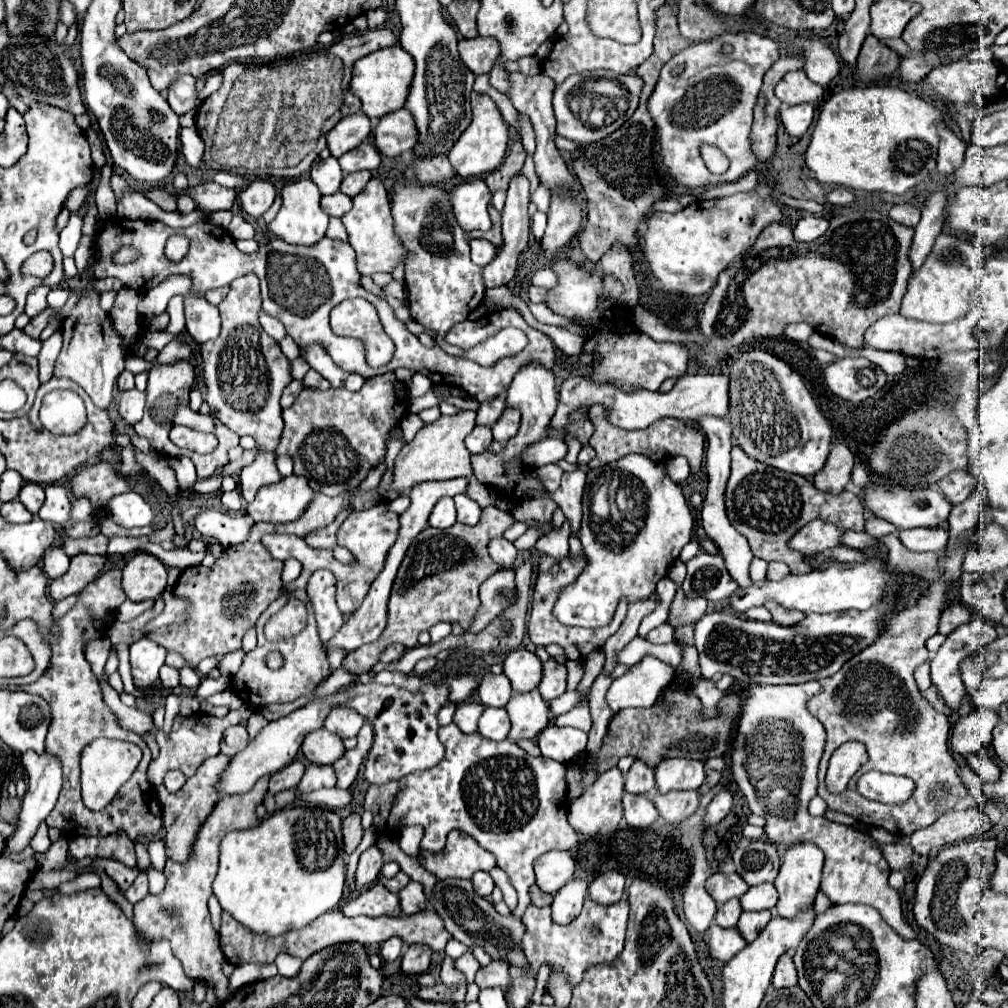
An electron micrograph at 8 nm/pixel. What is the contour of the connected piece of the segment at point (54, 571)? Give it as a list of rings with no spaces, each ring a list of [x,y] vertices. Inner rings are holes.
[[[50,548],[50,550],[46,550],[46,554],[44,554],[44,558],[42,558],[44,574],[54,580],[54,578],[66,574],[68,562],[70,562],[70,558],[68,558],[60,548]]]

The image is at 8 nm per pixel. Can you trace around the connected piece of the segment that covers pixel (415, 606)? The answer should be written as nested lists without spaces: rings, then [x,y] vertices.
[[[486,506],[476,526],[456,522],[448,530],[430,526],[422,534],[418,534],[412,546],[408,548],[400,564],[398,576],[394,580],[388,602],[386,630],[382,632],[378,642],[360,646],[352,654],[348,654],[342,662],[344,668],[348,668],[354,674],[368,672],[390,644],[414,648],[418,644],[418,634],[422,630],[430,630],[438,622],[458,622],[466,630],[476,614],[476,608],[480,606],[478,600],[480,584],[500,568],[488,556],[488,542],[492,540],[492,536],[502,536],[504,530],[510,528],[514,522],[516,518],[510,512]]]

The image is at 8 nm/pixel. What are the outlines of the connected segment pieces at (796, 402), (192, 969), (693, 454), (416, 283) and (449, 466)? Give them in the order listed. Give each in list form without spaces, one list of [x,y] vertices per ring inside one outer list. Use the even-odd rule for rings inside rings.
[[[750,350],[734,360],[730,368],[730,410],[726,420],[734,426],[734,444],[738,444],[750,458],[780,468],[798,476],[814,476],[818,474],[828,458],[832,428],[828,420],[818,410],[812,394],[804,386],[802,378],[790,370],[790,366],[764,350]]]
[[[260,778],[254,788],[242,796],[234,798],[220,798],[206,818],[206,822],[200,826],[194,846],[192,846],[192,856],[186,862],[174,862],[168,858],[164,874],[166,874],[166,888],[160,894],[148,894],[144,900],[134,904],[134,924],[138,926],[138,932],[146,940],[154,938],[168,938],[172,942],[172,952],[174,956],[182,962],[184,972],[192,980],[204,980],[214,986],[216,992],[216,1002],[222,1004],[230,996],[230,984],[228,978],[222,974],[222,964],[224,964],[224,954],[218,944],[218,932],[214,930],[210,922],[210,912],[208,912],[208,898],[212,896],[212,882],[218,870],[218,844],[224,834],[232,830],[240,830],[242,826],[256,826],[258,818],[254,814],[256,806],[262,802],[264,792],[268,790],[268,778]],[[166,910],[174,910],[176,916],[168,918]]]
[[[592,406],[592,410],[590,410],[590,420],[596,426],[596,430],[590,438],[590,446],[596,450],[596,458],[590,460],[590,464],[588,464],[590,468],[610,464],[610,462],[614,462],[626,454],[646,454],[654,462],[664,462],[668,456],[684,456],[690,462],[692,474],[696,474],[700,470],[700,464],[704,458],[704,436],[696,428],[688,426],[686,422],[674,420],[674,418],[664,418],[664,420],[658,420],[656,424],[644,428],[644,430],[628,432],[628,430],[622,430],[622,428],[608,424],[602,412],[604,412],[602,406]]]
[[[398,182],[392,188],[392,216],[394,228],[402,244],[414,254],[416,260],[406,260],[406,286],[410,314],[424,328],[438,332],[438,342],[450,354],[452,346],[444,344],[444,334],[456,324],[464,322],[468,312],[480,306],[484,300],[482,266],[470,260],[470,246],[464,230],[458,226],[452,206],[450,192],[436,184]]]
[[[472,410],[460,412],[456,416],[440,416],[436,422],[426,424],[410,444],[404,444],[400,454],[396,456],[392,484],[390,484],[384,500],[396,500],[404,492],[408,492],[414,484],[420,484],[426,480],[452,480],[452,478],[460,478],[460,476],[470,478],[472,476],[470,452],[464,446],[464,438],[476,426],[474,418],[476,418],[476,412],[472,412]]]

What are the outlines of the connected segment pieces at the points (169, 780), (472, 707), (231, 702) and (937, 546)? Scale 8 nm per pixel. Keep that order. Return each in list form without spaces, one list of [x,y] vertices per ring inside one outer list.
[[[168,772],[164,778],[164,786],[170,793],[178,792],[184,786],[184,782],[186,782],[186,776],[182,776],[180,772]]]
[[[466,702],[466,704],[460,704],[456,708],[456,714],[454,714],[454,724],[464,732],[464,734],[474,734],[478,730],[478,718],[482,714],[484,706],[478,704],[478,702]]]
[[[224,691],[216,693],[204,701],[211,702],[214,706],[226,706],[229,710],[236,709],[244,704],[244,701],[234,691]]]
[[[912,528],[902,530],[900,540],[912,552],[940,552],[946,548],[948,532],[944,528]]]

